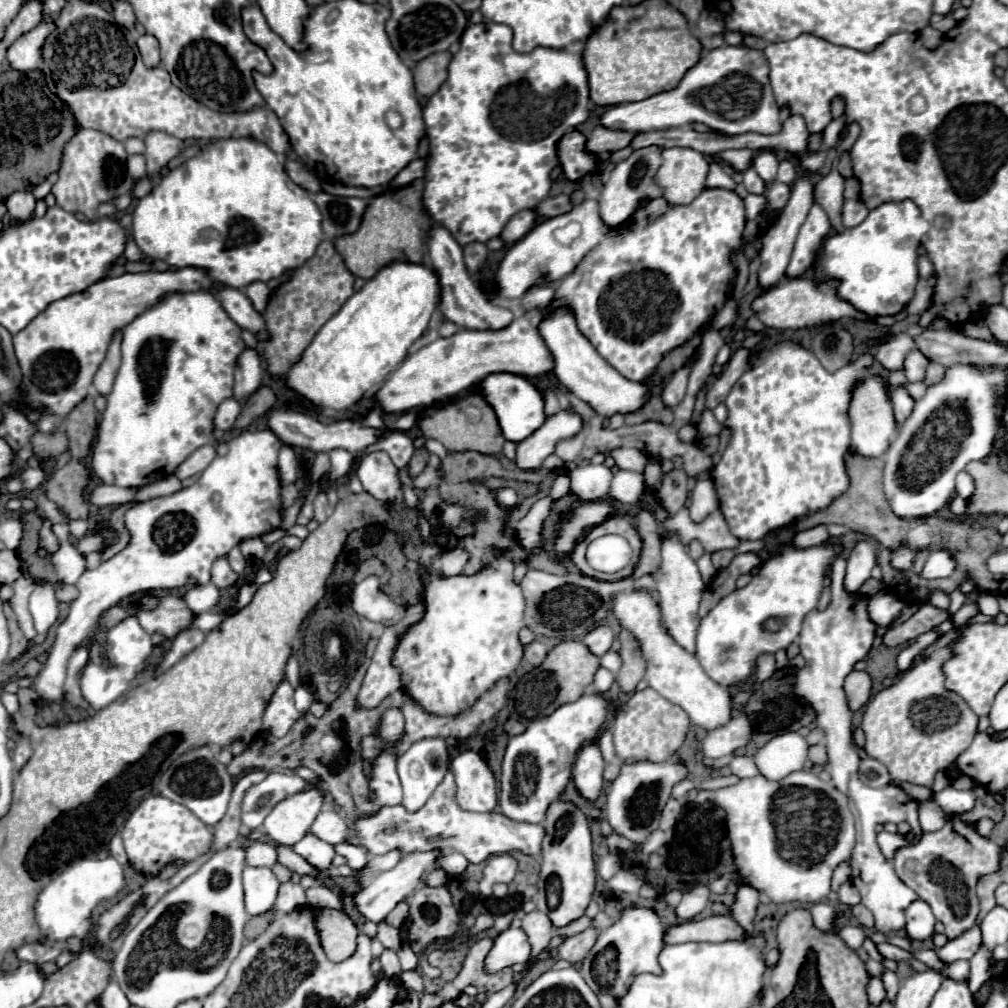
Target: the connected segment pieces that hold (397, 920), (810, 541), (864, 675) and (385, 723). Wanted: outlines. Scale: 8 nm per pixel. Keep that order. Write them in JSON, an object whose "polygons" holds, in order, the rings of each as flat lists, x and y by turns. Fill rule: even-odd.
{"polygons":[[[400,902,398,906,400,906,400,908,394,908,394,910,386,916,386,922,388,922,388,924,402,924,402,922,404,922,404,910,406,910,406,914,408,914,408,906,406,906,406,902]],[[818,524,814,528,808,528,808,530,802,530,794,536,794,546,800,546,800,548,808,548,808,546,816,546,816,544,822,544,830,538,828,534,828,528,824,524]],[[852,670,846,680,844,680,844,692,848,698,848,706,852,712,860,710,868,698,870,698,870,688,872,688,872,680,868,676,868,672,864,670]],[[390,708,386,710,384,714,384,720,382,720,382,728,380,728,380,736,386,740,386,742,392,742,392,740,398,740,404,732,404,718,402,718,402,712,398,708]]]}

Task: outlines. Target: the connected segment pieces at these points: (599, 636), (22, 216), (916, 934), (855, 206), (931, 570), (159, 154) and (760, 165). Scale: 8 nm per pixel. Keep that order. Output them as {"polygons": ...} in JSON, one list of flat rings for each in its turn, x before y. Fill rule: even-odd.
{"polygons":[[[598,626,598,628,594,628,592,632,588,632,588,634,584,636,584,644,586,644,588,650,590,650,592,654,596,654,596,656,606,654,606,652,610,650,612,642,614,642,614,632,612,632,608,626]],[[24,190,24,192,14,192,4,204,6,204,8,214,12,216,12,220,24,222,24,220,32,218,36,200,34,200,34,196,32,196,30,190]],[[914,900,906,908,906,932,912,940,926,940,934,934,936,918,930,910,930,906,922,900]],[[846,200,844,208,842,208,842,220,846,228,854,228,858,224,864,222,864,218,868,216,868,208,860,202,860,200]],[[934,550,925,562,921,576,925,579,938,579,950,576,954,570,954,560,946,550]],[[150,132,144,138,144,142,146,142,146,152,144,152,146,172,150,176,156,176,184,148,182,140,170,136,170,134,164,134,164,132]],[[762,152,754,158,752,168,758,172,758,176,764,180,764,184,772,184,776,180,776,170,778,170,778,160,772,152]]]}

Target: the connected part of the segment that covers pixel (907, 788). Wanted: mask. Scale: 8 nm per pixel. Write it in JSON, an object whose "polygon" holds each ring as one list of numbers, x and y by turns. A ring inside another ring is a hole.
{"polygon":[[892,782,894,786,900,786,908,796,912,796,914,800,918,802,924,802,924,800,930,800,932,798,932,790,930,788,924,788,924,786,914,786,910,782,904,782,904,784,898,784,898,782]]}

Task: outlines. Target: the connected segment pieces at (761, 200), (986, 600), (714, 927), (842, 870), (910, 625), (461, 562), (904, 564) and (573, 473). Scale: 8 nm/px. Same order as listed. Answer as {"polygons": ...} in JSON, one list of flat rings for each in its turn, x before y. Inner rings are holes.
{"polygons":[[[746,196,744,202,746,202,746,220,748,222,758,218,768,208,768,200,764,196]],[[990,594,980,596,978,604,980,604,980,614,984,614,984,616,994,618,994,616,1000,612,1000,610,998,610,998,600,996,600,994,596,990,596]],[[710,916,704,920,690,920,684,924,668,926,664,932,664,942,726,942,742,938,742,928,730,916]],[[842,862,842,866,838,866,838,870,834,870,834,876,832,876,832,890,838,892,838,888,850,880,850,864,848,862]],[[922,604,922,608,906,622,890,628,884,636,882,636,882,644,906,644,910,638,916,638,928,630,932,630,934,626,938,626,940,622,948,620,950,614,946,610,934,608,930,604],[898,628,898,630,896,630]],[[452,548,450,552,444,552,444,554,442,554,442,562,440,562,442,574,444,574,444,576,462,574,462,568,466,566,468,558,470,558,470,554,468,554,464,548]],[[898,548,898,550,894,552,892,566,894,566,896,570,906,570,906,568,912,566,912,560,914,560,914,552,912,552,912,550,902,550,902,548]],[[588,464,588,466,576,466,570,470,570,488,572,494,578,496,580,502,594,502,608,494,612,470,604,464]]]}

